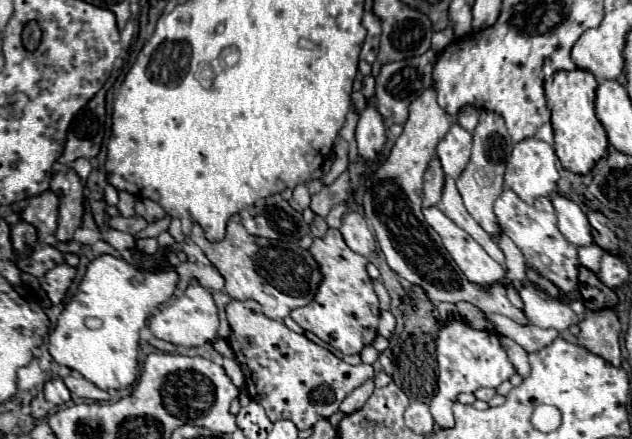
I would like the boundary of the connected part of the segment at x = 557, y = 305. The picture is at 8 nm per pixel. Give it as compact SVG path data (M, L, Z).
M520 286L516 290L524 302L524 314L534 326L566 330L568 326L580 322L580 318L566 304L558 300L542 300L528 286Z

